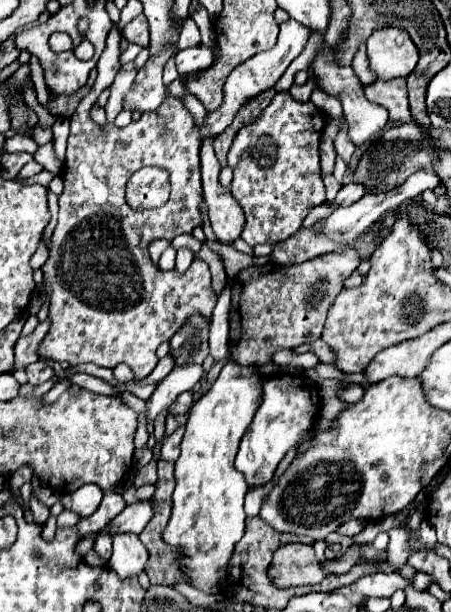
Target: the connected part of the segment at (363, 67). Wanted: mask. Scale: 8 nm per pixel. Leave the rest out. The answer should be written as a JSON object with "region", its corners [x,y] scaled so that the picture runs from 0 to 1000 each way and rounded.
{"region":[[[800,74],[796,77],[796,83],[792,83],[792,90],[787,90],[787,96],[783,96],[783,116],[787,116],[787,123],[800,129],[800,136],[823,136],[823,132],[831,132],[831,123],[814,113],[814,90],[809,90],[809,74]]]}

